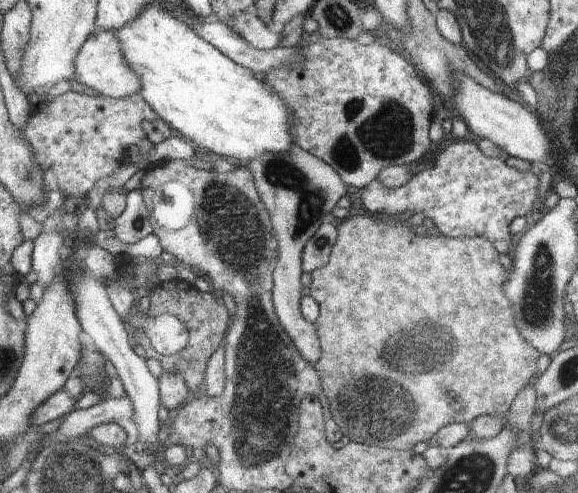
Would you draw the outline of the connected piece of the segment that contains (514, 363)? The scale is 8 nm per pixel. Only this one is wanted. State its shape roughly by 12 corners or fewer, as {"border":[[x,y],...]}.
{"border":[[344,218],[315,368],[351,442],[505,415],[539,352],[484,236]]}

